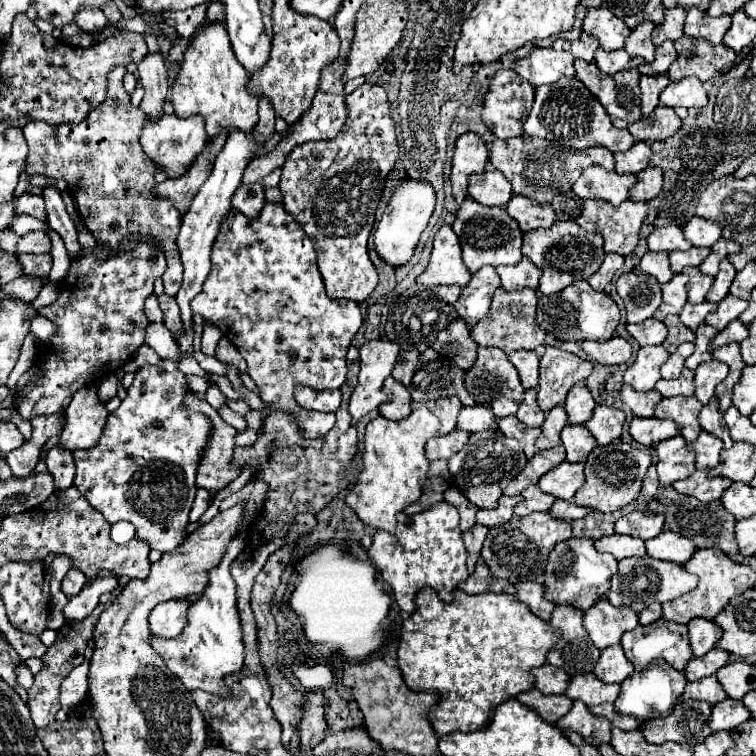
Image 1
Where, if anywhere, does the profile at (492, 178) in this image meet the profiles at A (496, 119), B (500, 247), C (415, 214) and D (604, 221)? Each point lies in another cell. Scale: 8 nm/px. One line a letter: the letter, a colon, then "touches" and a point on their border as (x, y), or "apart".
A: apart
B: touches (483, 204)
C: apart
D: apart

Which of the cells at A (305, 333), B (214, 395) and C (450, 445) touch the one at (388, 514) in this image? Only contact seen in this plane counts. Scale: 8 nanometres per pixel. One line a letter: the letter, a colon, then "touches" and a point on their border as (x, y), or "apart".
A: apart
B: apart
C: touches (424, 449)

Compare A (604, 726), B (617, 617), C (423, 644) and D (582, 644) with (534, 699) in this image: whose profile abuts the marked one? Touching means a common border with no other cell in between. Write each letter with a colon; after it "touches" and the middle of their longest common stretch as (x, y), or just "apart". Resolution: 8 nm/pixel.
A: touches (566, 713)
B: apart
C: touches (522, 691)
D: apart

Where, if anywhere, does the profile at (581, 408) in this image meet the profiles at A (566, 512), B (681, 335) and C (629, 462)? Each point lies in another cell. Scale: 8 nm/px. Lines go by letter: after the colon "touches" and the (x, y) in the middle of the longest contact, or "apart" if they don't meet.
A: apart
B: apart
C: apart

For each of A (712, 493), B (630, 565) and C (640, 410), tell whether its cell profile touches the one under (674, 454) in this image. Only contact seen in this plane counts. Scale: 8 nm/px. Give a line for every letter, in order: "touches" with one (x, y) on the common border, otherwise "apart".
A: touches (683, 478)
B: apart
C: apart

